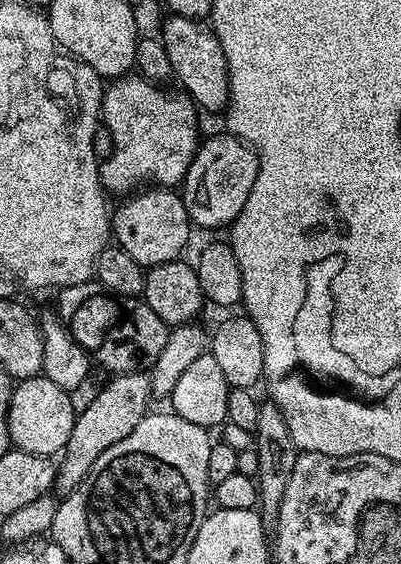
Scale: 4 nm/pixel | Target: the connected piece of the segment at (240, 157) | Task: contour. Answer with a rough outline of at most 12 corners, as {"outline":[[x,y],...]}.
{"outline":[[228,131],[200,142],[179,186],[201,229],[232,226],[259,175]]}

